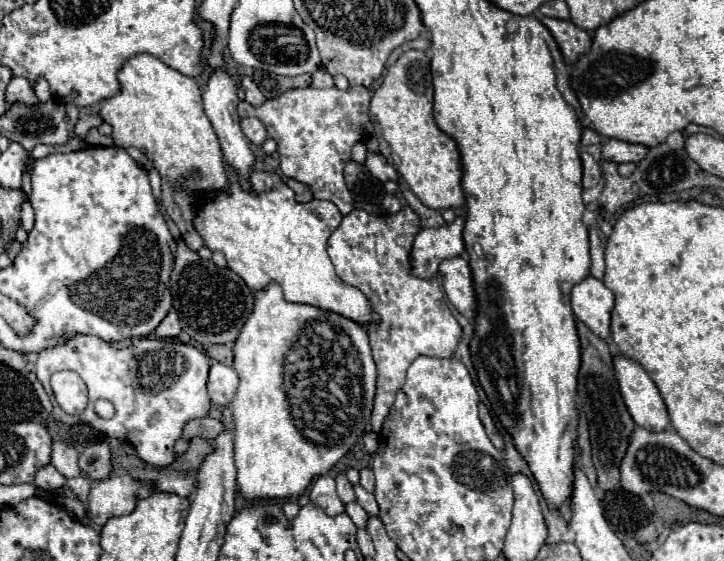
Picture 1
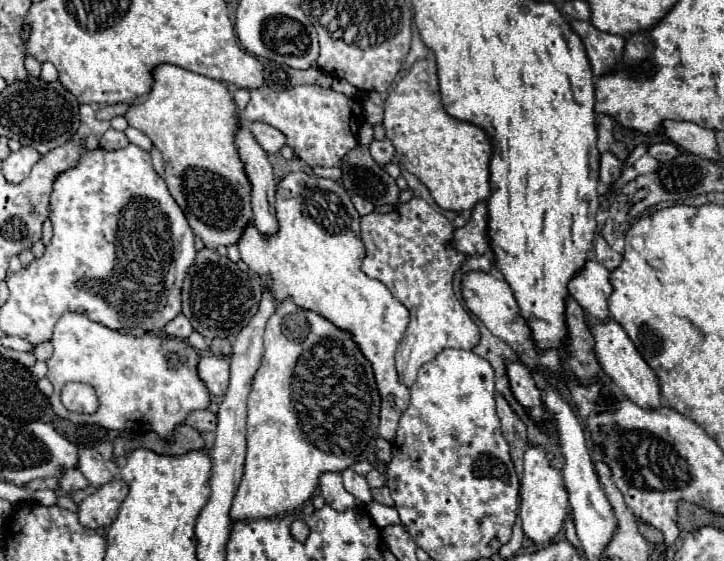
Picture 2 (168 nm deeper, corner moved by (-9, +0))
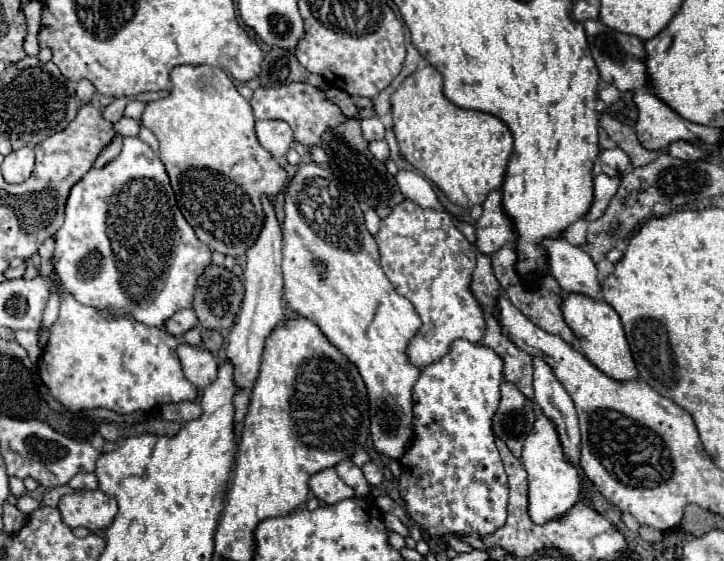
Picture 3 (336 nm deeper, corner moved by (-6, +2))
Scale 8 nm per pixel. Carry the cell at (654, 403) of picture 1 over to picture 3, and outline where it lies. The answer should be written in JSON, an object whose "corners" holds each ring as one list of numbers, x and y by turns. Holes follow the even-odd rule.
{"corners":[[569,294,563,300,563,316,573,334,579,338,579,348,589,358,589,362,593,362,599,370,603,370,609,378,615,378,617,382,639,380,639,372,633,362,621,320,607,302,591,300,581,294]]}

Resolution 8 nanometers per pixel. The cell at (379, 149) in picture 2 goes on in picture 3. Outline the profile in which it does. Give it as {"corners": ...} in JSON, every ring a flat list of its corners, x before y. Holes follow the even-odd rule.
{"corners":[[363,118,361,128,363,128,363,138,367,142,385,138,385,126,383,126,383,122,379,118]]}

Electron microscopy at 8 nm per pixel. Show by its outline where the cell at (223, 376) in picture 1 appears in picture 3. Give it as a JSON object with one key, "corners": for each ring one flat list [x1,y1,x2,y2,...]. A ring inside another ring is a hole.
{"corners":[[181,344,177,348,177,356,181,360,181,366,183,366,187,380,193,382,197,388,205,388,211,382,215,382,219,364,209,350,189,346,189,344]]}

